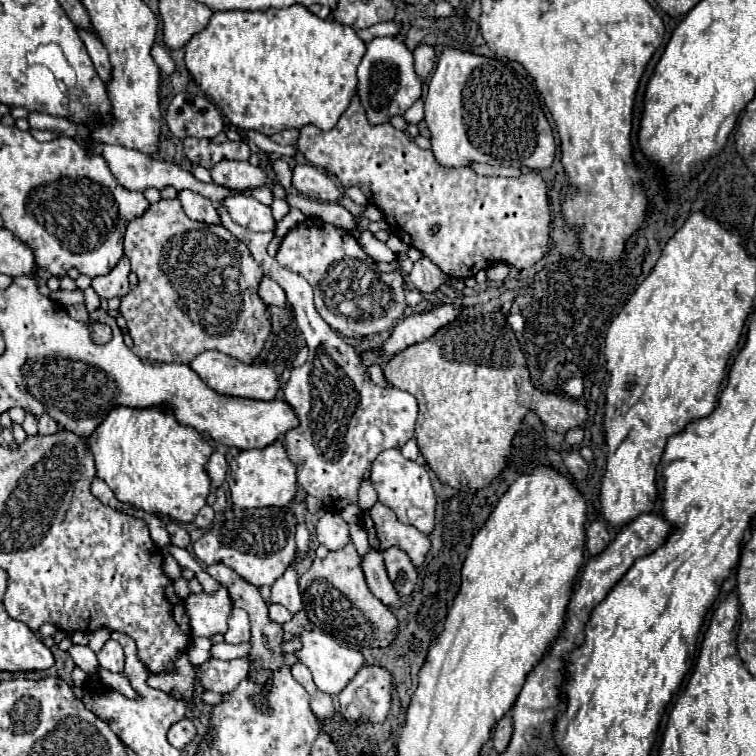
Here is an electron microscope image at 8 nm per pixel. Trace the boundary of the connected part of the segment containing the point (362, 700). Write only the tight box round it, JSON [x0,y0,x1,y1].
[339,665,393,725]

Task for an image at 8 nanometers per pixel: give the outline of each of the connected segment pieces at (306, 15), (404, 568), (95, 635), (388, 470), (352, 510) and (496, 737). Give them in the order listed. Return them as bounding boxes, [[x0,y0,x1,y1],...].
[[185,5,365,135],[383,547,417,595],[89,627,111,653],[371,447,437,535],[339,505,363,523],[493,713,513,753]]

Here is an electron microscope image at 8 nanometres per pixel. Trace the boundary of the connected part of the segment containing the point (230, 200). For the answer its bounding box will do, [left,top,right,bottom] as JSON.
[223,195,275,231]

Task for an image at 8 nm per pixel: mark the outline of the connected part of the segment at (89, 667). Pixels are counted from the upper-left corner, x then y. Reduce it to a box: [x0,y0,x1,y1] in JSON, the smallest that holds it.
[69,645,99,675]

